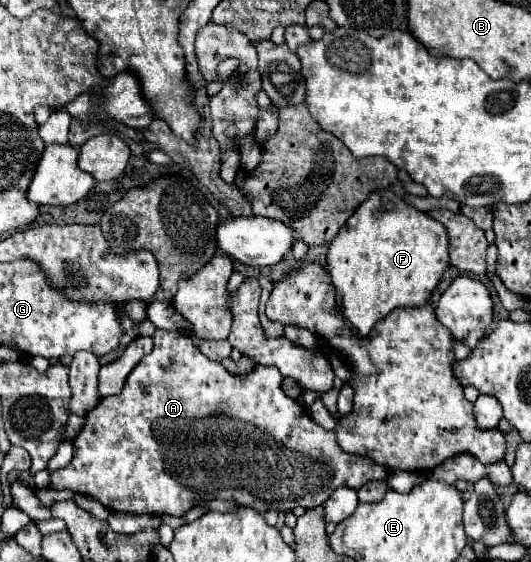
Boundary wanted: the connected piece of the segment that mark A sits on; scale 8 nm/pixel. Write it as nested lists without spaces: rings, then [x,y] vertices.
[[[156,330],[152,338],[154,338],[154,350],[152,350],[152,354],[148,354],[148,358],[142,358],[138,362],[136,370],[132,370],[132,374],[126,378],[122,392],[118,396],[100,398],[100,402],[86,414],[86,422],[84,422],[82,430],[78,432],[78,436],[74,438],[74,458],[72,458],[72,462],[66,468],[50,474],[52,476],[50,488],[54,488],[54,490],[68,488],[72,492],[92,496],[94,500],[102,502],[112,512],[150,514],[150,516],[160,516],[160,514],[182,516],[182,514],[186,514],[192,508],[194,500],[234,500],[234,502],[238,502],[242,506],[250,506],[250,508],[258,510],[260,514],[264,514],[266,510],[288,512],[288,510],[294,510],[296,506],[316,508],[316,506],[324,504],[328,500],[328,496],[336,488],[340,488],[340,486],[350,486],[350,488],[356,488],[358,490],[368,480],[386,480],[388,470],[384,466],[372,462],[366,456],[344,452],[338,446],[334,432],[324,430],[322,426],[318,426],[310,418],[310,414],[304,410],[304,406],[300,406],[296,400],[288,398],[282,392],[282,380],[284,380],[284,376],[280,374],[280,370],[276,370],[276,366],[256,366],[250,374],[234,376],[220,362],[214,362],[214,360],[206,358],[198,350],[198,346],[194,344],[194,340],[188,338],[186,334],[178,332],[178,330],[172,330],[172,332],[168,332],[168,330]]]

